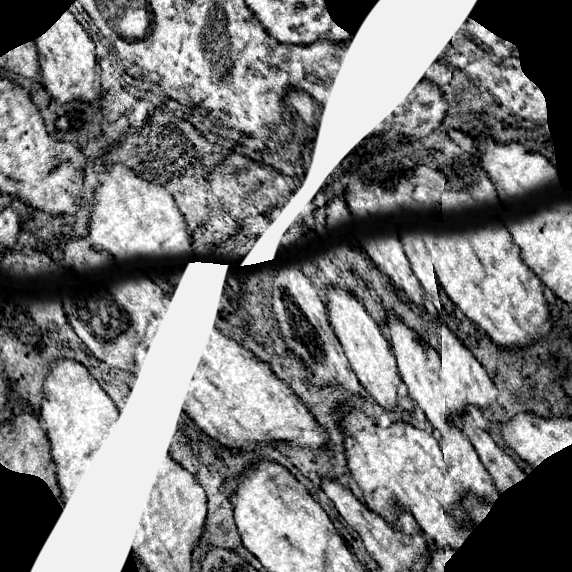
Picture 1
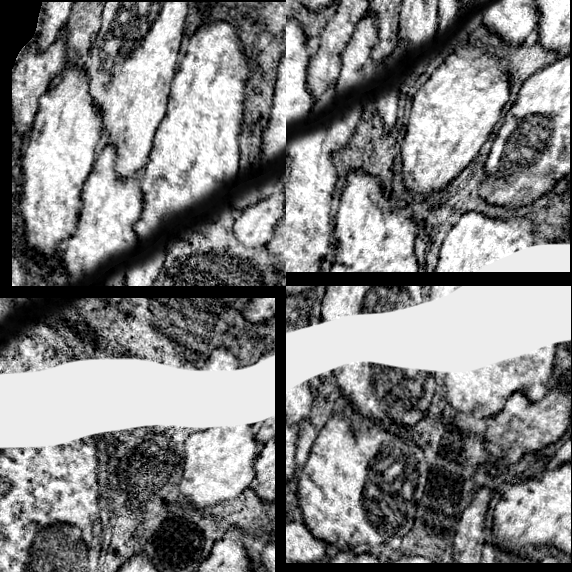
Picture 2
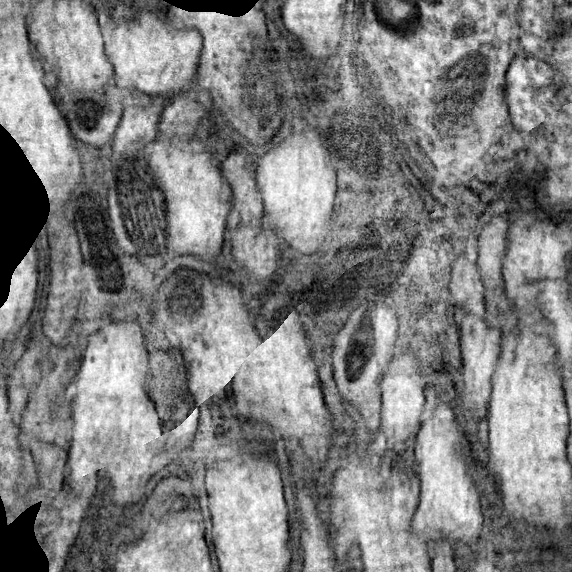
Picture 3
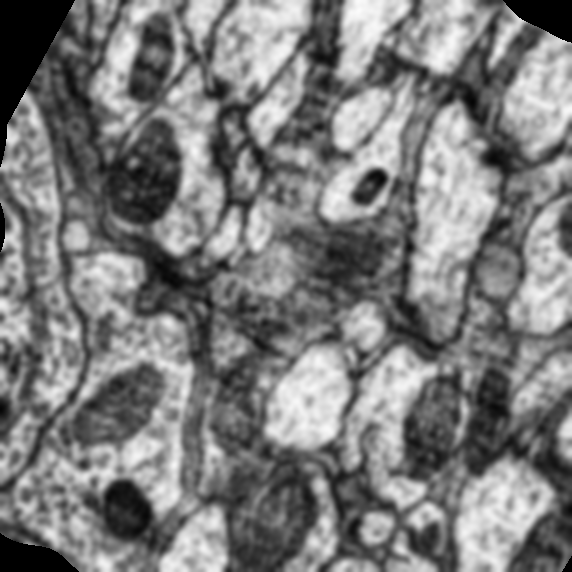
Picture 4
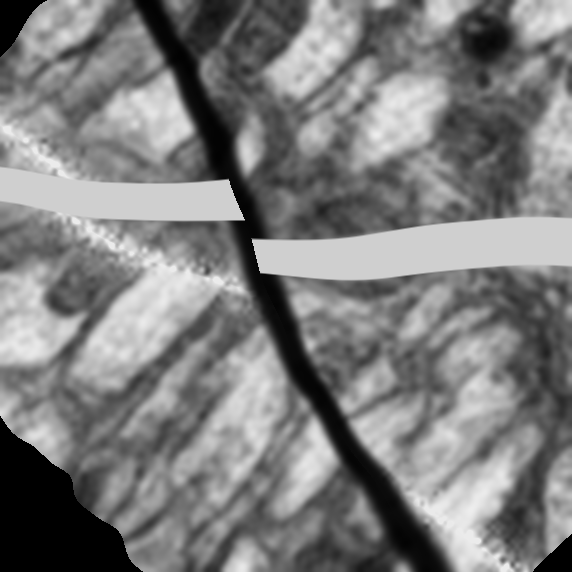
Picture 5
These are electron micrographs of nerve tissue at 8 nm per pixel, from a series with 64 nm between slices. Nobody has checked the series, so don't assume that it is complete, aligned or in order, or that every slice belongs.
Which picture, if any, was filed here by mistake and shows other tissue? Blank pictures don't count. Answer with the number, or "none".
none

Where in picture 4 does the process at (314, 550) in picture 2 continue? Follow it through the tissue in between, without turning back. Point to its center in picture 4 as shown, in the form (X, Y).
(375, 528)

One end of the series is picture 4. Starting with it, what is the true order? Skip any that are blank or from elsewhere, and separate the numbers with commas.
4, 3, 1, 5, 2

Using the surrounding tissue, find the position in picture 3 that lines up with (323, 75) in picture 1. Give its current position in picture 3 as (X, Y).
(569, 141)

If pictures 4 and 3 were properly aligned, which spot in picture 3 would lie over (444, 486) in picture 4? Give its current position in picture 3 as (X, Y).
(101, 167)

